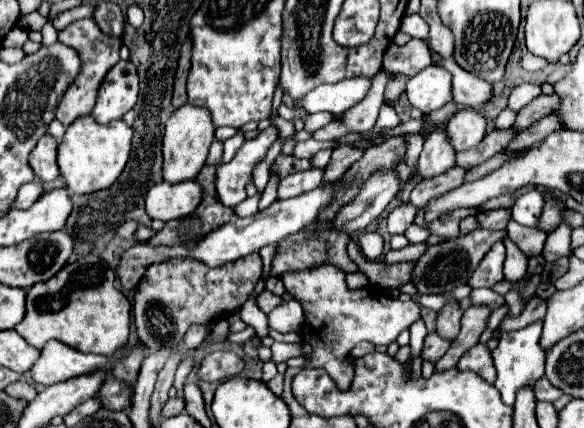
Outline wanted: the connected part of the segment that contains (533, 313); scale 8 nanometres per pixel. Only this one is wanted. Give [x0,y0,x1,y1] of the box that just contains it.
[498,296,547,331]

